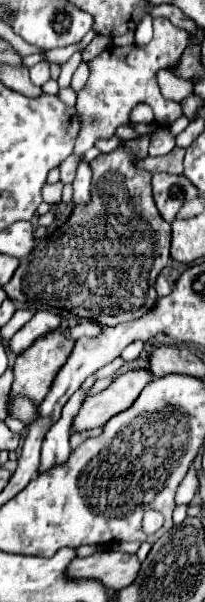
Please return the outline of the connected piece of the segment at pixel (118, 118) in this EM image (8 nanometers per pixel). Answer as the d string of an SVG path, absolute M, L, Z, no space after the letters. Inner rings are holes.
M155 17L153 19L153 39L149 45L143 45L143 47L141 45L127 45L127 47L113 45L89 63L89 67L91 67L89 81L79 91L79 99L77 99L77 111L83 117L83 129L81 129L81 135L77 137L75 151L73 151L73 155L79 159L77 173L73 179L73 189L75 189L73 201L81 203L81 205L85 205L89 201L92 171L89 163L83 160L85 151L91 149L95 145L95 141L113 137L119 125L129 125L129 113L137 103L147 103L153 109L155 121L161 127L169 127L175 119L179 119L183 115L181 103L169 101L161 95L159 85L157 85L157 71L161 71L161 69L173 71L177 67L179 57L182 56L189 37L185 30L173 25L169 19ZM159 51L161 51L161 55L169 55L169 57L159 57Z

